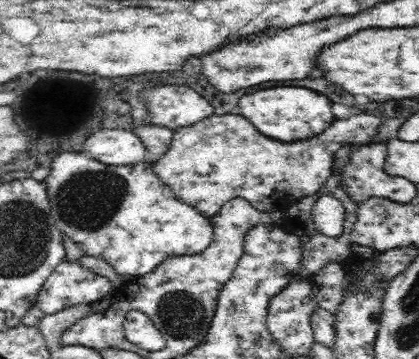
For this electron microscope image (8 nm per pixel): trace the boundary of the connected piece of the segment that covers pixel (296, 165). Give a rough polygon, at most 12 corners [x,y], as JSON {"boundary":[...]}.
{"boundary":[[238,114],[173,131],[155,170],[208,219],[232,198],[280,215],[375,142],[380,118],[274,142]]}

